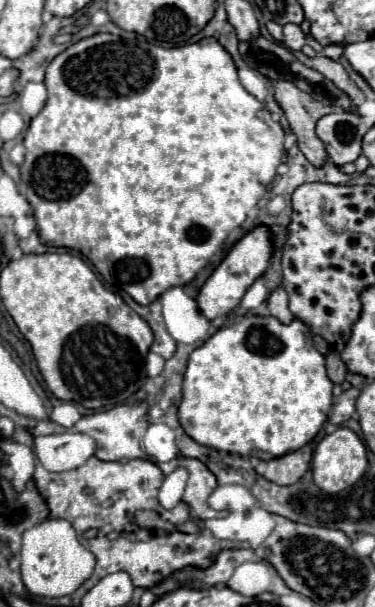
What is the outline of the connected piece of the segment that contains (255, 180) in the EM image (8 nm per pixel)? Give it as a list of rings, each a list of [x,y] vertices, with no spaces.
[[[96,34],[60,52],[46,68],[44,84],[48,88],[48,102],[42,112],[32,118],[26,130],[26,158],[20,166],[22,186],[38,222],[40,240],[46,246],[66,246],[82,252],[102,274],[106,284],[122,288],[144,306],[154,302],[160,294],[164,294],[164,290],[188,284],[196,272],[206,266],[206,262],[220,250],[228,234],[246,220],[248,210],[254,208],[266,194],[266,186],[276,178],[276,168],[282,164],[286,154],[282,126],[272,120],[262,102],[244,90],[238,80],[232,56],[216,42],[216,38],[202,38],[190,46],[163,47],[148,44],[142,36],[122,40],[120,36]]]

